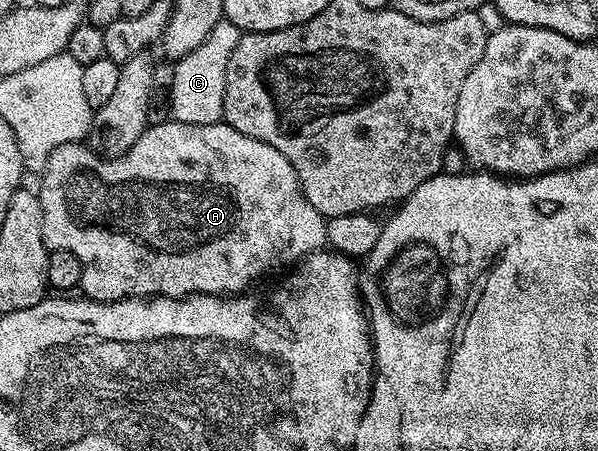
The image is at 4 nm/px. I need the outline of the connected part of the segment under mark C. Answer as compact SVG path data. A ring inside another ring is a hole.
M220 21L216 24L216 28L212 28L208 40L200 44L200 48L192 48L188 56L177 59L170 89L170 112L173 121L201 126L223 121L222 109L224 108L224 84L228 72L228 56L232 56L242 35L243 31L237 21Z

